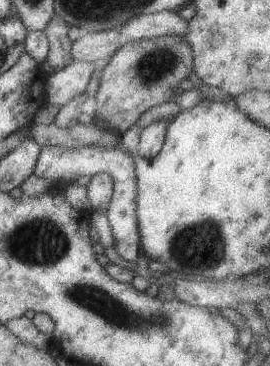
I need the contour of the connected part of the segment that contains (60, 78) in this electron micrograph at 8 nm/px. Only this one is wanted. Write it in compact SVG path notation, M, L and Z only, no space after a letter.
M71 61L63 69L47 75L45 104L60 108L74 97L85 94L94 70L93 62Z

